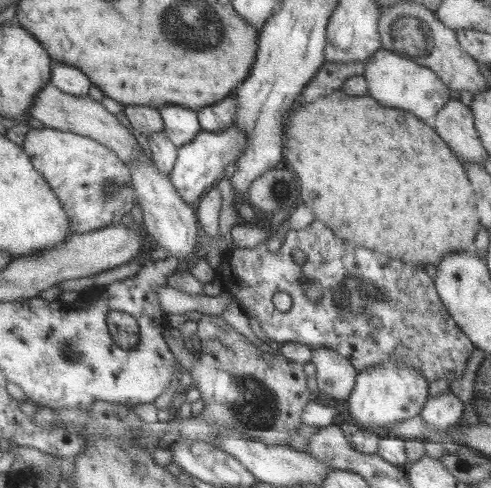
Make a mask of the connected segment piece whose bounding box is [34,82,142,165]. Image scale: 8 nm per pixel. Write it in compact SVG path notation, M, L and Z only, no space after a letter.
M53 82L38 95L34 116L46 127L58 128L58 130L66 132L75 132L97 140L98 143L113 149L126 165L132 165L132 161L138 159L138 155L142 151L132 132L118 120L116 115L108 112L101 102L92 99L90 95L81 97L64 92Z

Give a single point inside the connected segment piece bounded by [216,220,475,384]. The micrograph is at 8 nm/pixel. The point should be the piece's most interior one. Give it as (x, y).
(341, 286)

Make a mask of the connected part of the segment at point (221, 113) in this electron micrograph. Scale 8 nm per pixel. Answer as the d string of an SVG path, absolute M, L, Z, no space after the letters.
M228 96L220 102L214 102L197 110L202 131L222 131L234 123L236 97Z

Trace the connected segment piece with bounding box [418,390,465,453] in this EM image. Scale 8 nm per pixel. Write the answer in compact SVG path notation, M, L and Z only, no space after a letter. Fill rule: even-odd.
M450 390L434 397L429 396L424 409L418 414L426 426L424 440L442 444L448 453L460 450L461 445L448 436L448 429L461 425L464 410L464 402Z

